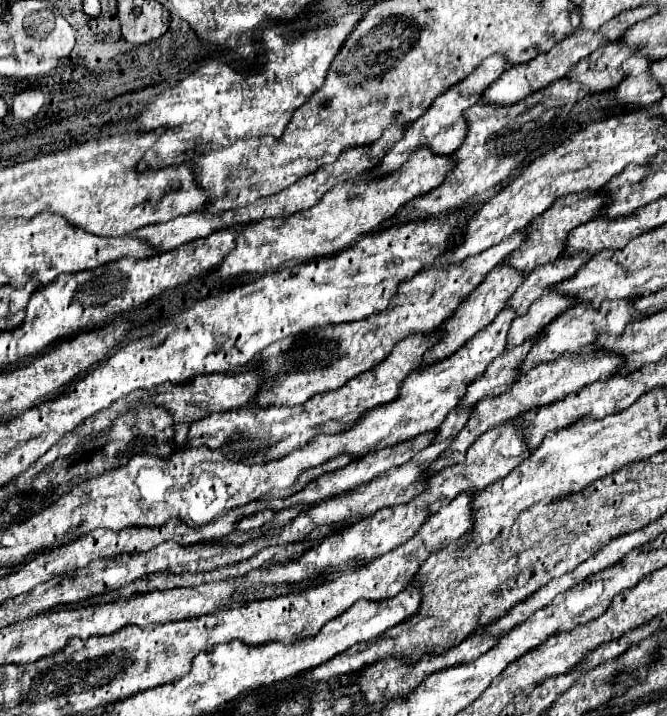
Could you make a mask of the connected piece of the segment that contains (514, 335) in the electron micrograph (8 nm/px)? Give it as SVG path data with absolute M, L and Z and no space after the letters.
M547 293L539 297L523 317L517 317L513 321L509 329L509 341L505 353L509 349L515 349L515 345L523 345L531 337L535 337L545 323L549 323L555 315L559 315L567 307L571 307L571 299L563 297L561 293Z

